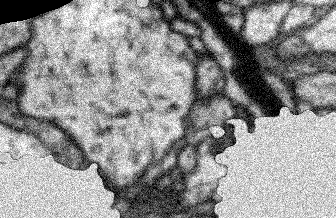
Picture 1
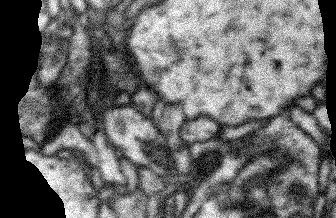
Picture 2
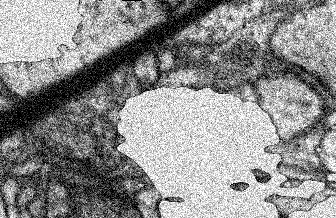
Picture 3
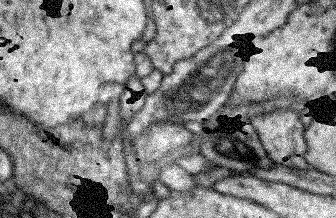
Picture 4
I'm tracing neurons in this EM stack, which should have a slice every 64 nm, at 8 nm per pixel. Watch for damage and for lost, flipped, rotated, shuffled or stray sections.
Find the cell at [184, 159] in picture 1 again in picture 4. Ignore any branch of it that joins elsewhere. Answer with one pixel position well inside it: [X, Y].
[93, 115]

